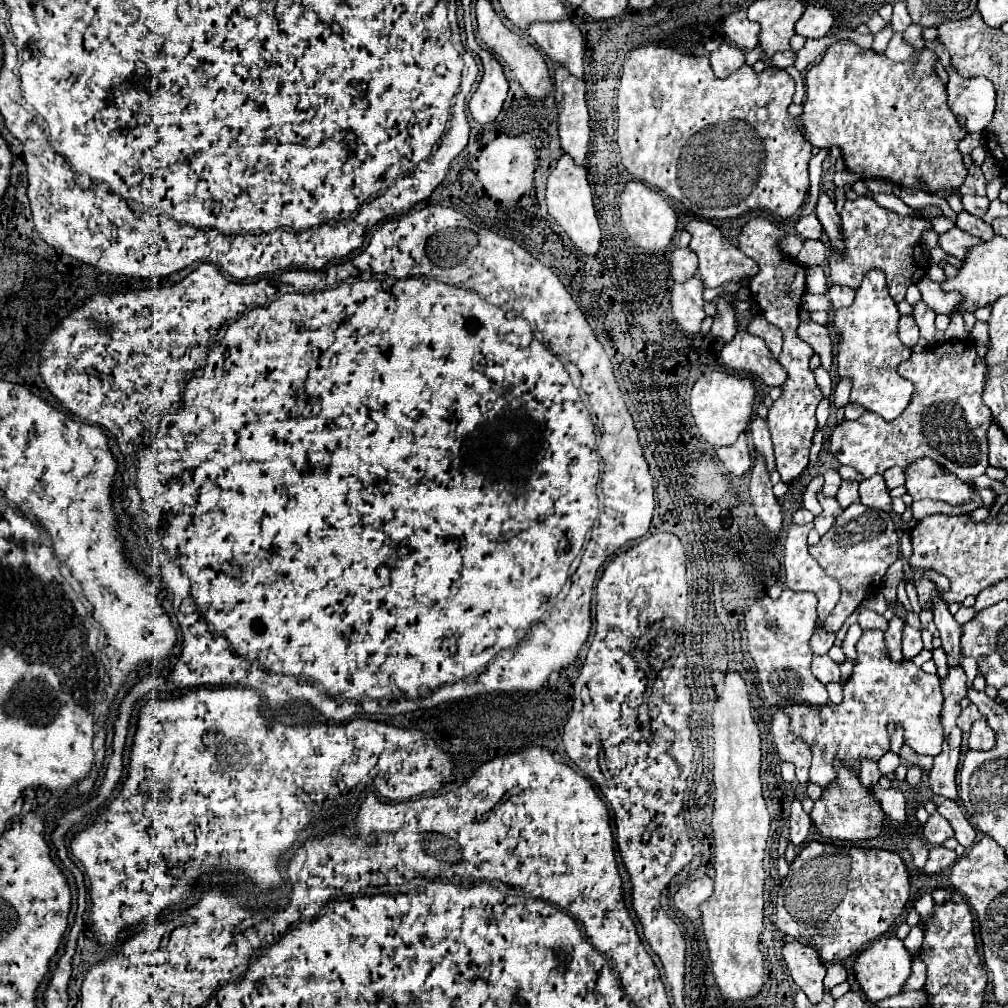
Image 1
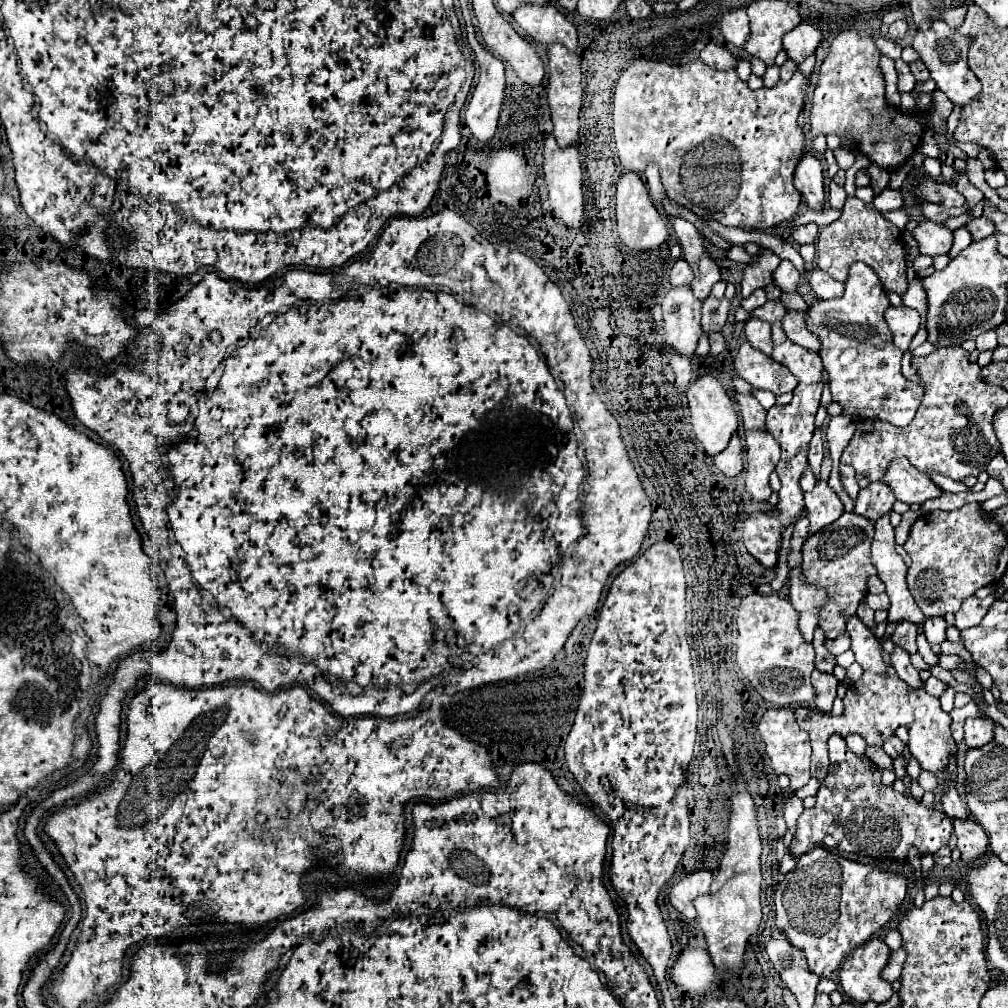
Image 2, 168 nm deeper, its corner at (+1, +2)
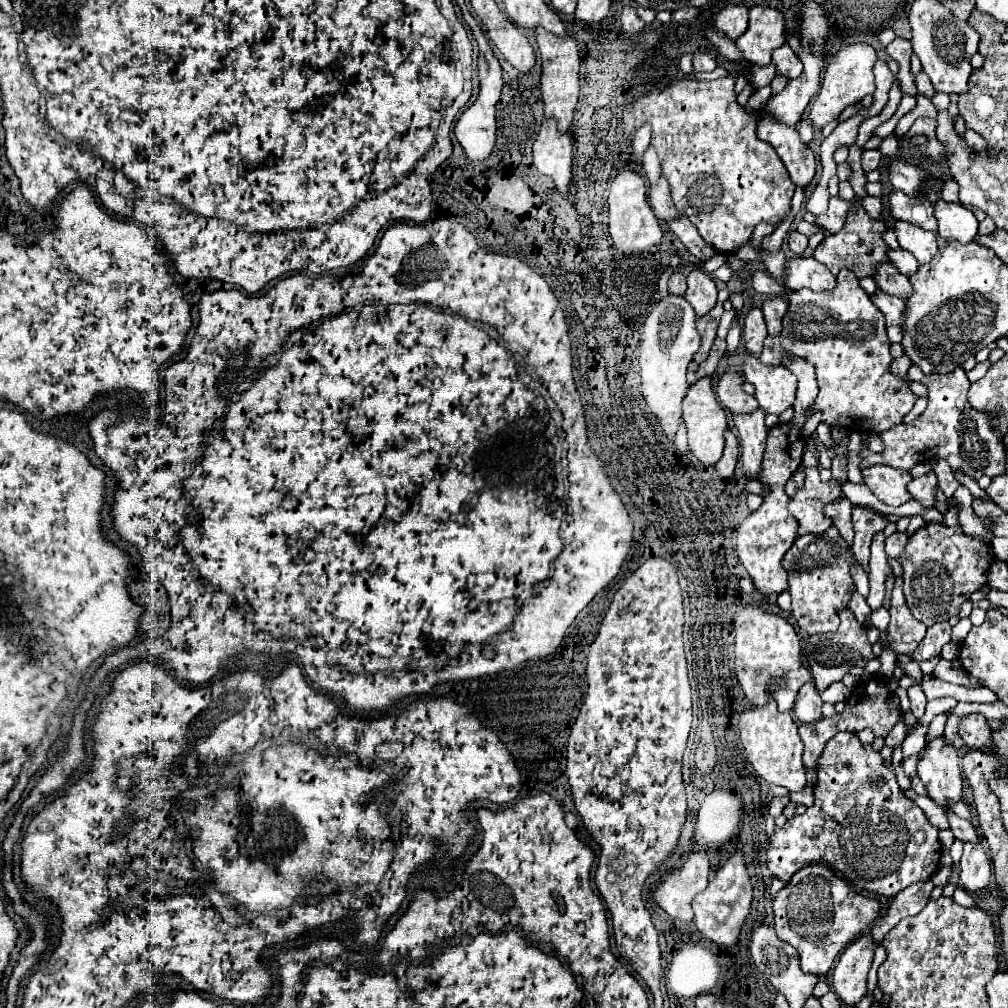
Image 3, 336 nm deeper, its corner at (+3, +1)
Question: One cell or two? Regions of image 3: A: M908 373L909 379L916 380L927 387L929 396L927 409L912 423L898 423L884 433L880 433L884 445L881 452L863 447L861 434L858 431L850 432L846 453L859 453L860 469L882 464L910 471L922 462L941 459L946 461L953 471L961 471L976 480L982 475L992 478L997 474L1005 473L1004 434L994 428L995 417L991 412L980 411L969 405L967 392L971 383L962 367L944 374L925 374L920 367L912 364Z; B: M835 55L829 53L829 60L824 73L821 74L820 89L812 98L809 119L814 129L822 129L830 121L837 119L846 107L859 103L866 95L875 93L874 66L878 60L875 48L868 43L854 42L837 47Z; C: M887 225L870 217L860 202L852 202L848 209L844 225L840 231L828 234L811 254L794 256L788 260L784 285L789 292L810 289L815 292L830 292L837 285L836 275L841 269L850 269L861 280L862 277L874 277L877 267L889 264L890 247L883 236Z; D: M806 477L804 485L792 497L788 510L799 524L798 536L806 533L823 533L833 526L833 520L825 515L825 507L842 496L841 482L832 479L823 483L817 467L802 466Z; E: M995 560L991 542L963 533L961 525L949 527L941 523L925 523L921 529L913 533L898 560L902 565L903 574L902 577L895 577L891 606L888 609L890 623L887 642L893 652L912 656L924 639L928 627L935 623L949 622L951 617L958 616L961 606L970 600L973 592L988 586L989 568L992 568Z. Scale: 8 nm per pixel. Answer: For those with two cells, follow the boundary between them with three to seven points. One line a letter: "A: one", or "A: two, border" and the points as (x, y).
A: one
B: one
C: two, border (810, 254), (823, 264), (835, 276)
D: one
E: two, border (902, 577), (902, 592), (906, 607), (927, 627)

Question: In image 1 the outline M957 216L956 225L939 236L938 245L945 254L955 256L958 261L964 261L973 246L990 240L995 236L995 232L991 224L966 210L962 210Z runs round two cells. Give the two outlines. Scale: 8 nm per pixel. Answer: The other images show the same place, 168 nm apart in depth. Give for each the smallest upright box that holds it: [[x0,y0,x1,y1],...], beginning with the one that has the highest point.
[[956,210,995,241],[938,226,980,261]]

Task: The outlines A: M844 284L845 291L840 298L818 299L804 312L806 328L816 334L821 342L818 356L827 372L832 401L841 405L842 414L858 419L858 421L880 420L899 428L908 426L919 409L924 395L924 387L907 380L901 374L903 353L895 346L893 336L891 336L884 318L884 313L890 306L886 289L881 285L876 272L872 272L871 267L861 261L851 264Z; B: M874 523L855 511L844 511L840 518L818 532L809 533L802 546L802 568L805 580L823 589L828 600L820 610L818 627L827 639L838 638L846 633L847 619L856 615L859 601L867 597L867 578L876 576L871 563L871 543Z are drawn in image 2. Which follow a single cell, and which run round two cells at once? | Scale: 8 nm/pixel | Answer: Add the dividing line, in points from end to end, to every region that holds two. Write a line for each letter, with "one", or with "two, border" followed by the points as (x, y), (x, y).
A: one
B: one

